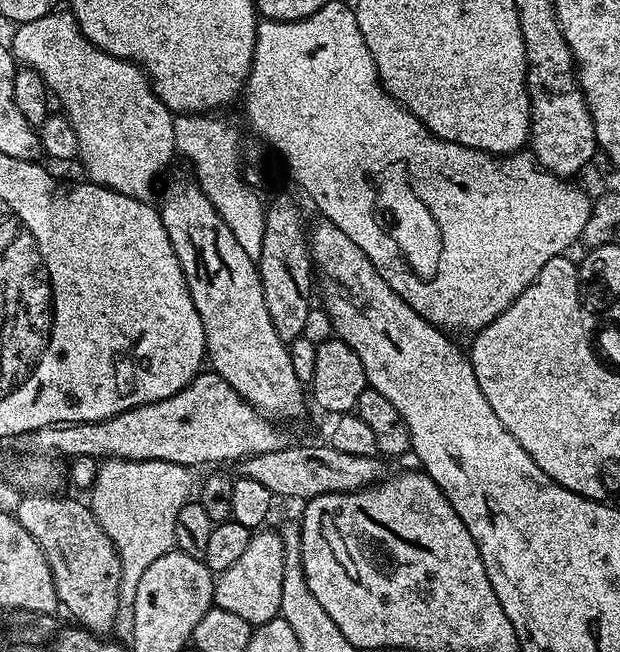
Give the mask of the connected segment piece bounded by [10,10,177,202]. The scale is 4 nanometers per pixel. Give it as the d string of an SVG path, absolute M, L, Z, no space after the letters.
M53 10L49 16L19 25L12 40L10 39L12 55L23 67L39 72L49 93L55 99L56 96L60 99L60 104L64 107L61 108L63 115L74 126L74 134L78 134L78 160L79 163L84 163L84 168L88 171L87 179L135 200L151 201L156 179L167 170L172 156L177 155L174 113L156 97L156 90L148 79L148 73L140 65L111 56L91 44L80 33L78 22L72 17L71 11L60 11Z

